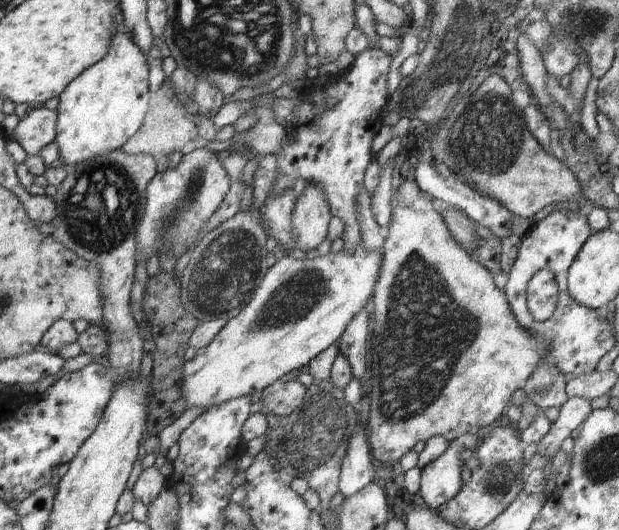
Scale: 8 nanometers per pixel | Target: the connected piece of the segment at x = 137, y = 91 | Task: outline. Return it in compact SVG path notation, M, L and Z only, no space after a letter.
M122 18L118 21L115 32L106 56L95 65L88 67L78 75L59 96L60 103L57 113L57 127L55 143L59 148L59 159L64 162L64 167L74 166L85 160L90 160L99 154L112 152L122 148L142 126L144 117L149 109L151 90L149 89L149 57L134 42L124 25Z

